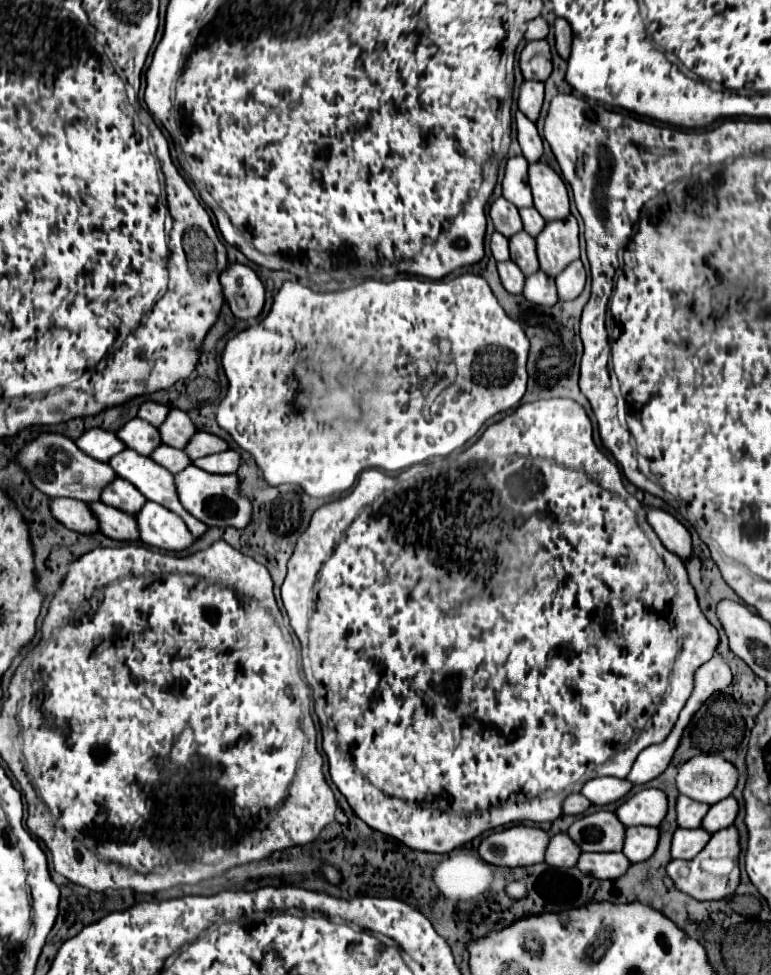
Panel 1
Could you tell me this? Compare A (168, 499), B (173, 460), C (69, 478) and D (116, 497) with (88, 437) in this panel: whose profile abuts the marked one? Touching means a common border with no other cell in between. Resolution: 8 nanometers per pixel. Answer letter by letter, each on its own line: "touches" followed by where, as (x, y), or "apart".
A: touches (116, 454)
B: apart
C: touches (88, 454)
D: apart

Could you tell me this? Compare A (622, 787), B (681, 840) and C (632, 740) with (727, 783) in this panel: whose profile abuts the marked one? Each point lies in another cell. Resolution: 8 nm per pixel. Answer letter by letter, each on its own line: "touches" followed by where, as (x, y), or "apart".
A: apart
B: apart
C: apart

